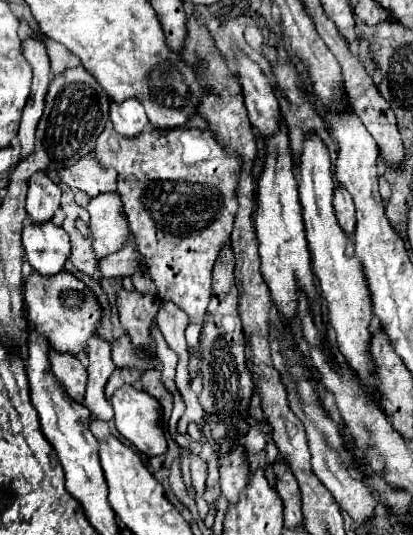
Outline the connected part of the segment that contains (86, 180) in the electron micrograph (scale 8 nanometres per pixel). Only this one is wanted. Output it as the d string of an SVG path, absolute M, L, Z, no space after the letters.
M93 152L69 168L59 168L57 178L61 184L67 184L73 190L83 190L91 198L95 198L103 192L115 192L117 190L115 170L101 166Z

